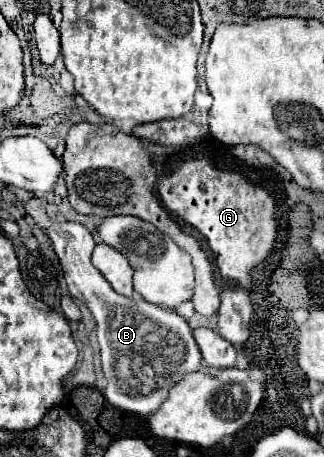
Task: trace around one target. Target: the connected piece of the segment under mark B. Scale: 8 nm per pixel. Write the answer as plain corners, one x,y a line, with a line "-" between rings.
42,197
26,201
24,209
40,227
48,229
54,251
62,263
70,295
84,301
96,319
102,367
108,379
104,389
106,401
122,411
142,417
152,415
162,405
160,401
166,399
166,393
170,393
170,387
174,387
174,383
178,383
190,371
198,371
202,365
202,353
194,343
192,327
174,311
160,309
144,299
134,301
118,295
102,273
90,263
96,241
84,225
72,221
52,223
46,217
46,199

